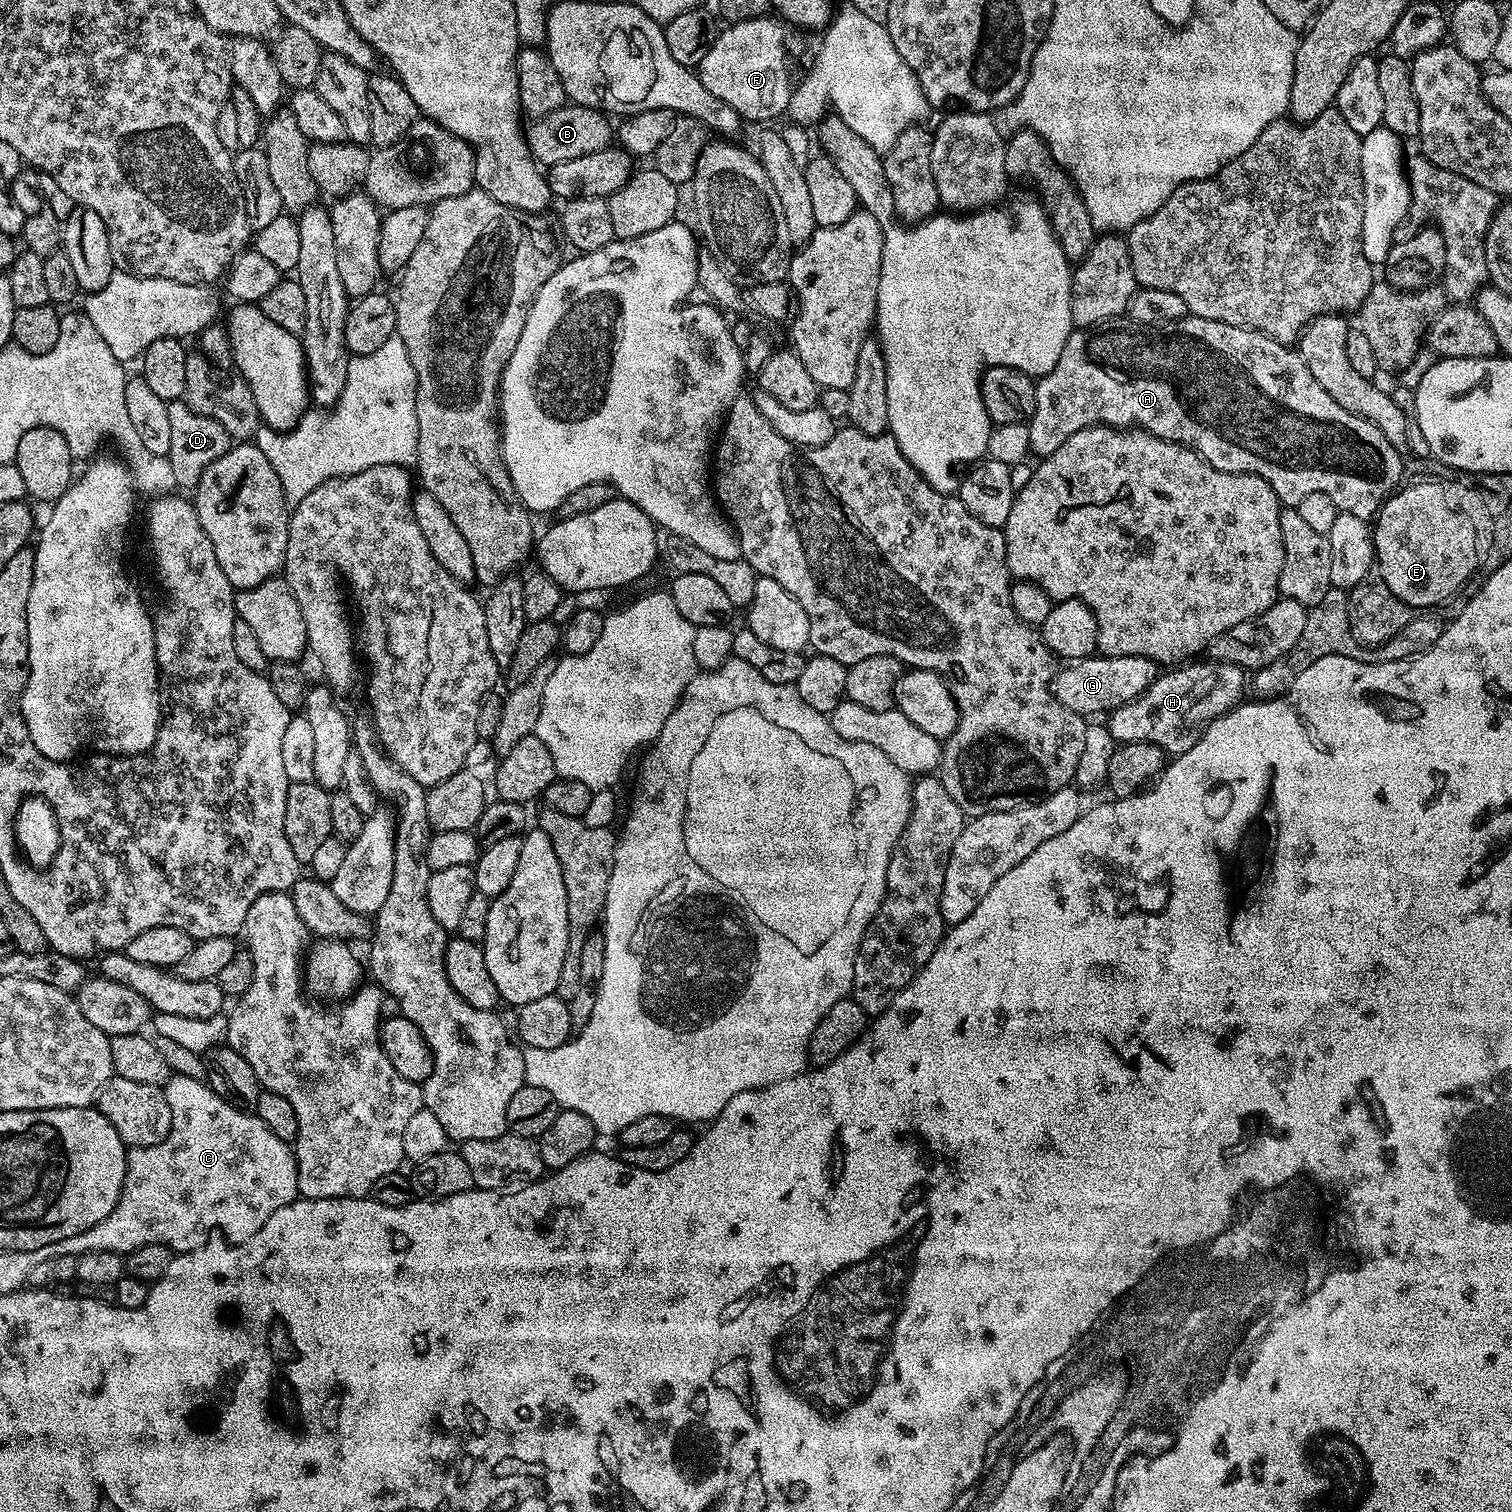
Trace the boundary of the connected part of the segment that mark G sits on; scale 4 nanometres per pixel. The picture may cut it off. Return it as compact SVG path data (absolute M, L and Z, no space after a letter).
M1090 656L1061 667L1052 682L1052 693L1079 716L1092 718L1095 712L1107 714L1124 704L1133 704L1152 685L1158 675L1158 666L1153 660L1141 656Z

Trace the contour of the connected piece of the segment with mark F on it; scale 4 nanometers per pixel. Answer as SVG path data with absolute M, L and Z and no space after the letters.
M772 14L737 20L717 35L710 50L706 50L706 58L698 65L702 86L714 98L722 98L726 106L734 106L745 121L772 120L788 111L794 83L788 69L788 36L784 28L785 21Z

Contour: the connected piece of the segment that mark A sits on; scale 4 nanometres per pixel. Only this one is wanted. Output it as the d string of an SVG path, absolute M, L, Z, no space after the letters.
M1191 314L1184 316L1181 320L1158 325L1134 324L1127 319L1117 318L1111 322L1093 324L1090 328L1073 330L1070 338L1066 338L1066 346L1062 346L1062 354L1058 362L1054 362L1054 366L1047 369L1041 376L1044 377L1036 380L1034 410L1026 421L1030 430L1031 455L1036 458L1054 454L1054 450L1058 450L1058 446L1062 446L1062 442L1066 442L1070 434L1078 434L1078 430L1093 428L1095 424L1106 424L1110 428L1135 426L1163 440L1194 449L1203 460L1210 462L1210 466L1218 470L1242 474L1252 472L1260 476L1266 482L1270 482L1281 505L1295 506L1302 502L1302 498L1306 498L1306 494L1321 492L1330 498L1330 502L1334 502L1334 506L1339 511L1349 512L1354 514L1354 518L1362 518L1366 521L1371 521L1375 517L1385 500L1397 491L1401 483L1400 475L1404 472L1404 464L1400 461L1401 453L1394 446L1390 446L1390 442L1386 442L1382 430L1350 414L1350 410L1342 410L1342 406L1338 406L1338 402L1334 402L1334 398L1330 398L1330 394L1322 390L1322 385L1314 379L1314 374L1306 370L1306 362L1302 362L1299 351L1293 350L1287 344L1279 344L1274 338L1256 332L1252 328L1230 326L1226 322L1214 322Z

